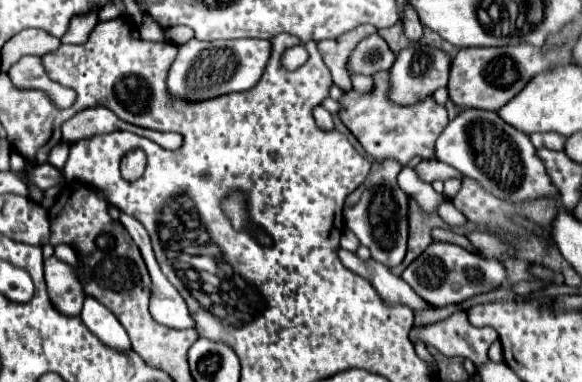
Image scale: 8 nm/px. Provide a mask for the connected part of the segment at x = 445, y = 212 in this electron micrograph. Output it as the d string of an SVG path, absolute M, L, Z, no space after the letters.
M443 200L439 206L437 206L437 210L435 210L449 226L459 226L459 224L463 224L463 214L453 206L453 202L449 202L449 200Z

